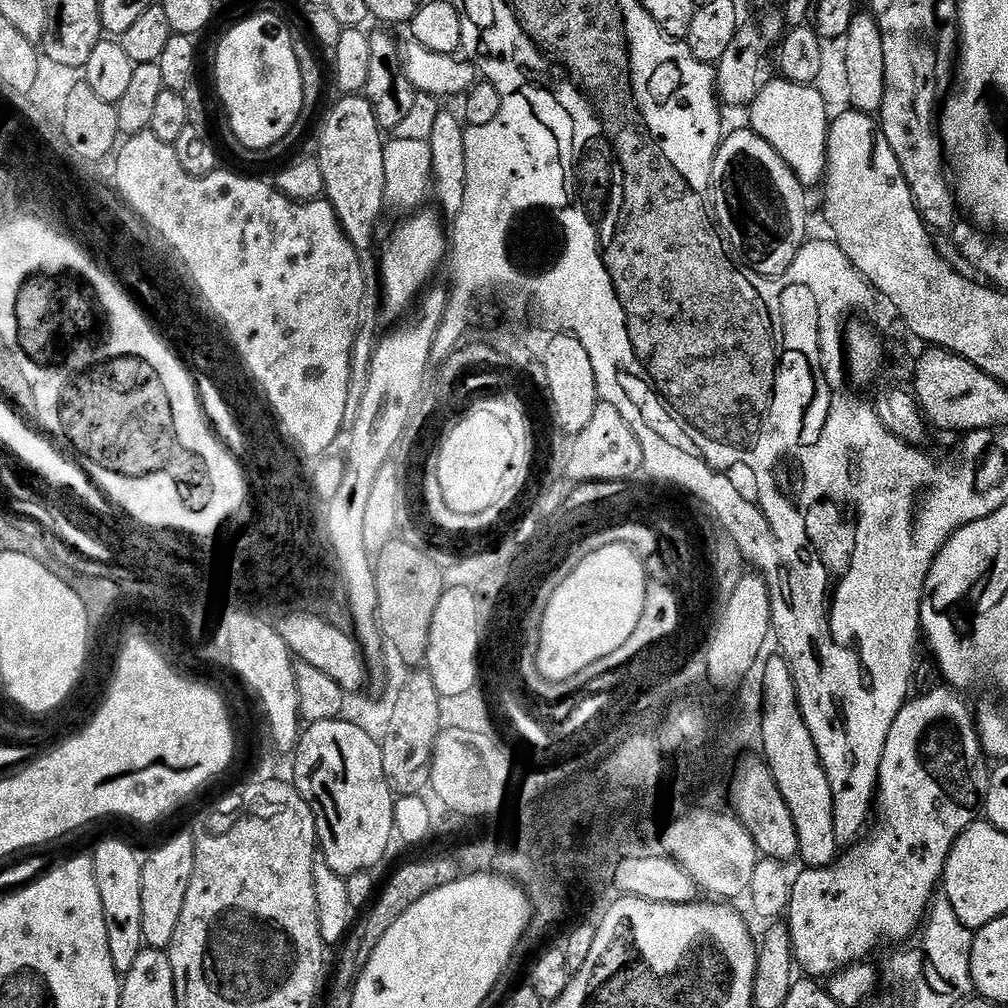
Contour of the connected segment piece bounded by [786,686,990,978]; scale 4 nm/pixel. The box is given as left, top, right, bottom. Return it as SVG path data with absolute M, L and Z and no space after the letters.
M936 686L931 690L920 694L916 700L909 699L904 709L898 714L898 718L894 718L894 726L890 730L890 734L886 738L886 746L882 754L882 762L880 763L880 783L878 785L878 820L880 816L880 825L876 829L871 829L872 837L861 839L859 842L853 843L847 849L848 852L839 857L835 863L826 868L809 868L802 871L800 877L791 881L791 896L789 898L788 909L786 911L786 923L790 934L792 935L792 949L796 955L796 963L801 973L807 974L812 978L831 978L837 972L844 968L849 968L851 964L859 964L867 961L868 956L875 950L879 944L896 944L892 946L900 946L908 940L912 935L921 931L922 925L925 923L926 917L938 896L938 889L941 887L944 879L944 867L948 862L948 855L954 846L954 842L962 833L964 833L971 824L977 823L978 817L981 815L984 807L984 801L988 798L988 782L990 779L990 764L986 759L984 747L980 744L980 734L978 731L978 720L968 709L968 704L963 700L959 691L953 690L948 686Z

